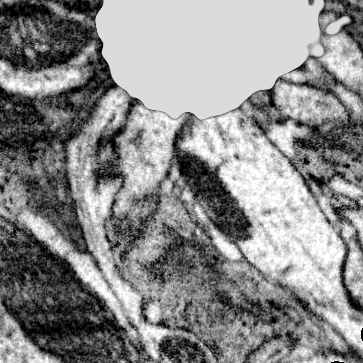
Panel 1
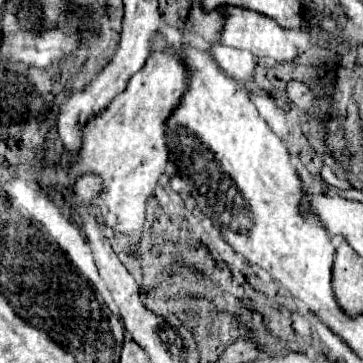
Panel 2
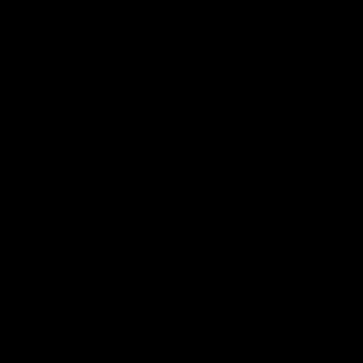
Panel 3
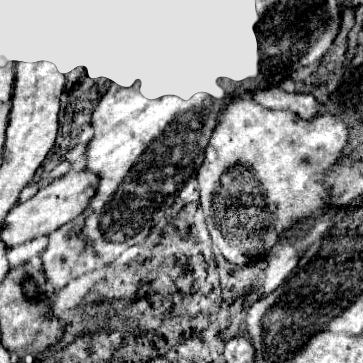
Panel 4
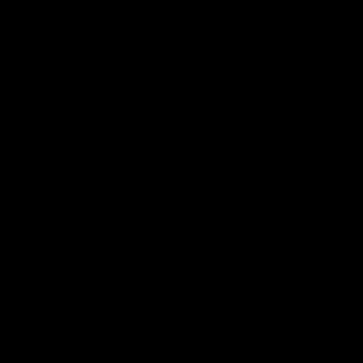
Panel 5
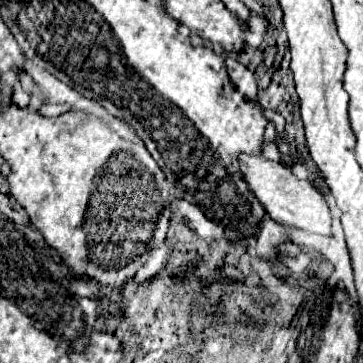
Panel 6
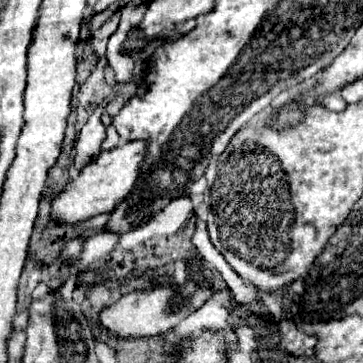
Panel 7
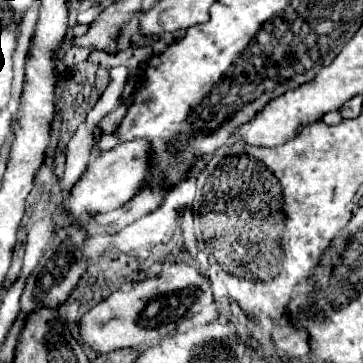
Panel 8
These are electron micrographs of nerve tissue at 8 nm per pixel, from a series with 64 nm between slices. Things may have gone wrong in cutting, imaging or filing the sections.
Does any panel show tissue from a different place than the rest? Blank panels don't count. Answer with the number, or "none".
none

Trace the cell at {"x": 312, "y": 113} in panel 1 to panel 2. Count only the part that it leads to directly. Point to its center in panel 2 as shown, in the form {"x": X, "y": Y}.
{"x": 297, "y": 91}

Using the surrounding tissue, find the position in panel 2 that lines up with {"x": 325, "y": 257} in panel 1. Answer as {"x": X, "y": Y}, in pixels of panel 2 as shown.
{"x": 318, "y": 249}

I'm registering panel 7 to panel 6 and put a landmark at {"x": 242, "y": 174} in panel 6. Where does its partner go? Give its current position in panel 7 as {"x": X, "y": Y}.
{"x": 131, "y": 168}

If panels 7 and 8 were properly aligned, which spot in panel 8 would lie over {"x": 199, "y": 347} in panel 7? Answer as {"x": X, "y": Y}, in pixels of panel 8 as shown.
{"x": 185, "y": 354}

